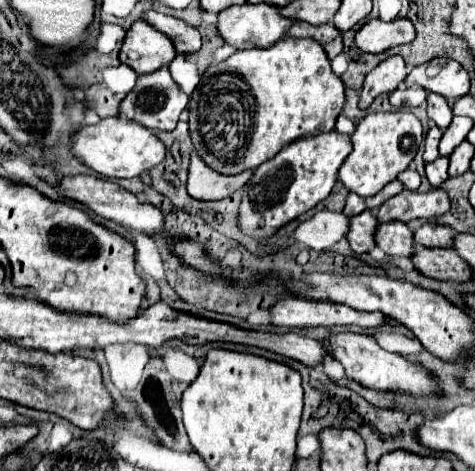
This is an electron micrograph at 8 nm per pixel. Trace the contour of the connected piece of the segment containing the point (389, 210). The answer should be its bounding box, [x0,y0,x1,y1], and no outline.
[379,189,451,221]

